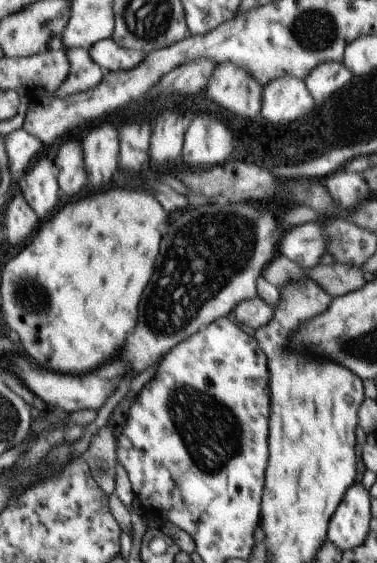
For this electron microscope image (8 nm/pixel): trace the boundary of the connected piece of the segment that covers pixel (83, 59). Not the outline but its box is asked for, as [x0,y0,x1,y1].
[53,47,102,98]

